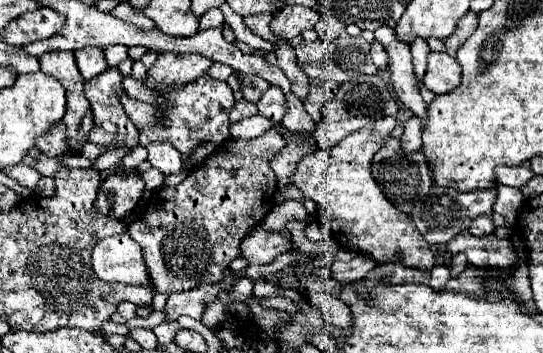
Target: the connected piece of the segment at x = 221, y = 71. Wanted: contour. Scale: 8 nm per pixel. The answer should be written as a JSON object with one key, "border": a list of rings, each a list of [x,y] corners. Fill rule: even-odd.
{"border":[[[214,62],[214,66],[210,66],[210,72],[206,72],[206,74],[208,74],[208,76],[214,76],[214,78],[218,78],[218,80],[226,80],[232,72],[234,72],[234,70],[232,70],[230,66]]]}

